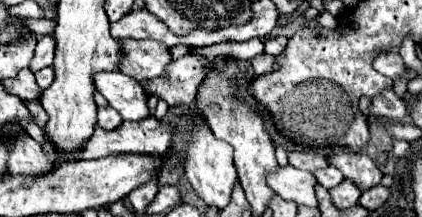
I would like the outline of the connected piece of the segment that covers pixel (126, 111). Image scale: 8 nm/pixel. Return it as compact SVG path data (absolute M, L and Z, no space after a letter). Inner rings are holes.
M100 72L92 76L92 82L124 120L142 120L148 116L148 98L138 80L122 72Z

